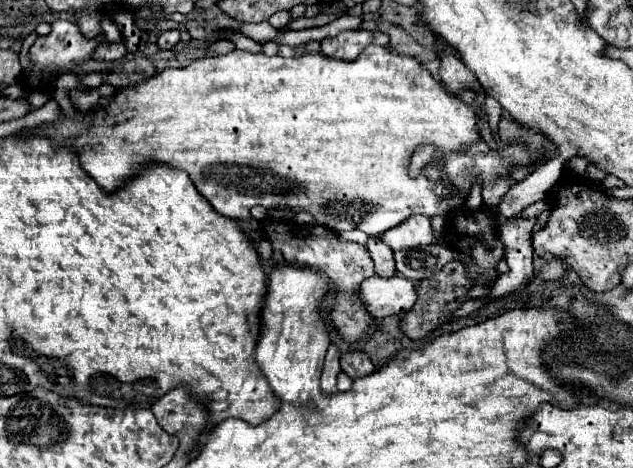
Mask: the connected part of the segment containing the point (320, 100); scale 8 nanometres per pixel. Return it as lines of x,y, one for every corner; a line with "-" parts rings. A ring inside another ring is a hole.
369,45
365,47
365,51
353,59
353,61
343,61
343,59
333,59
327,57
323,53
305,53
301,57
281,57
281,55
265,55
261,53
249,53
249,51
231,51
227,55
217,55
217,57
209,57
209,59
197,59
191,65
183,67
183,69
165,69
157,75
153,75
153,79
145,81
145,83
137,83
137,87
125,87
121,91
115,93
113,99
105,99
103,101
103,109
95,111
95,125
83,125
83,123
75,123
71,119
61,117
57,123
49,123
45,125
45,133
49,137
53,137
57,141
57,145
75,145
77,149
81,149
81,163
85,167
85,171
105,189
105,191
115,191
117,185
123,185
125,177
131,177
139,171
139,167
147,161
159,161
165,165
173,165
177,169
183,169
189,173
193,185
197,187
197,191
213,205
213,209
225,217
233,217
233,219
249,219
249,209
255,205
263,205
267,209
291,209
291,211
305,211
311,213
315,217
315,223
325,225
331,231
351,231
351,229
361,229
371,237
379,237
385,231
401,225
403,221
407,221
411,215
425,215
425,217
435,217
441,215
445,217
449,211
459,209
467,197
471,187
475,185
475,181
479,181
483,187
493,185
493,205
499,205
499,201
507,195
509,187
513,185
513,179
509,175
509,171
513,167
529,167
533,163
541,163
543,161
543,153
541,151
531,151
529,147
525,147
525,143
517,143
517,141
503,141
499,143
497,149
491,149
491,145
485,141
485,137
479,133
477,123
483,121
487,123
487,113
483,107
477,107
475,103
463,103
461,97
453,95
443,83
439,83
415,57
409,55
399,55
399,53
391,53
389,47
381,47
381,45
-
423,145
431,145
435,147
433,159
431,163
437,165
437,169
441,171
439,181
431,181
423,169
417,177
409,177
409,169
411,169
411,155
415,153
417,147

